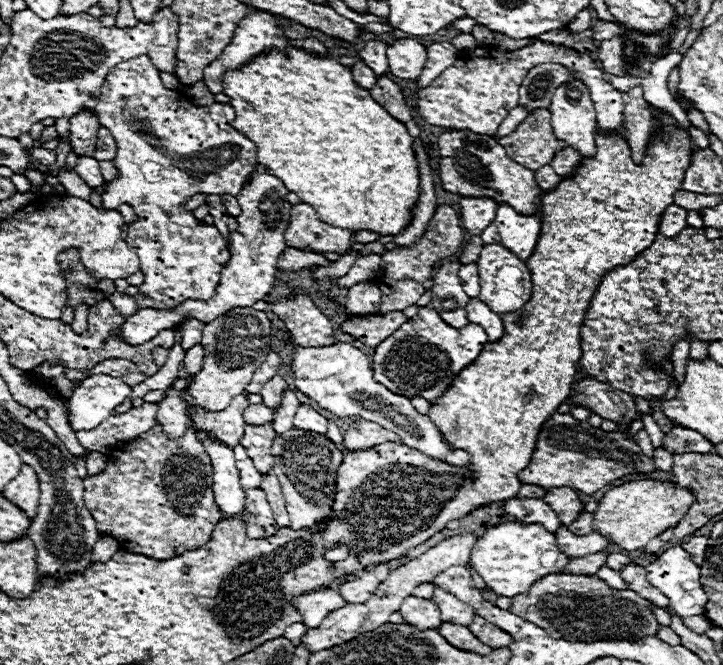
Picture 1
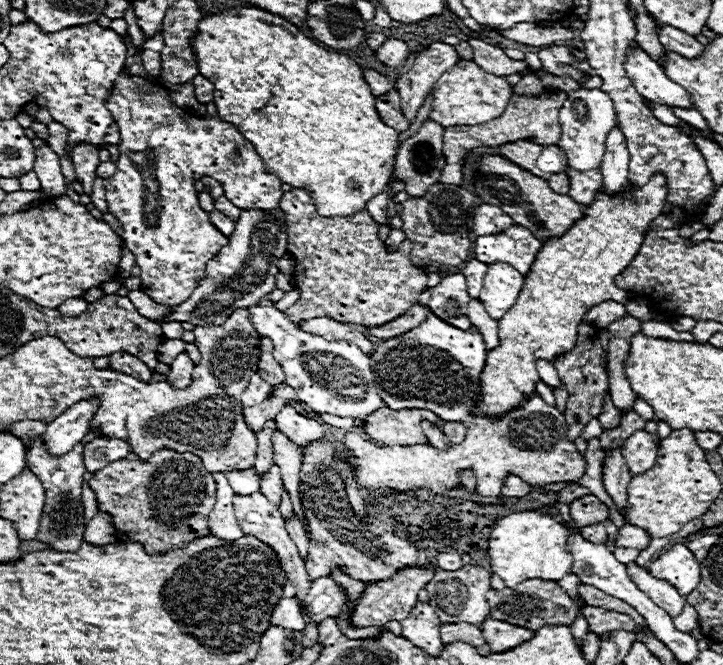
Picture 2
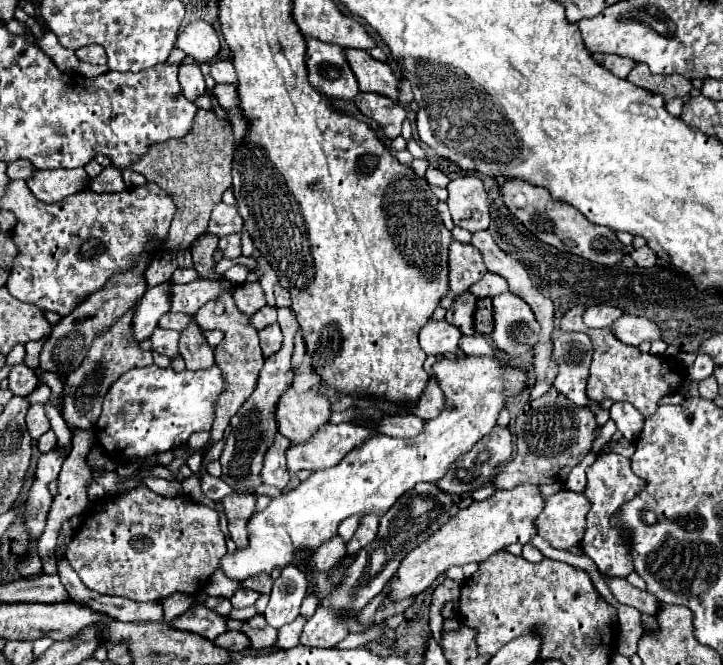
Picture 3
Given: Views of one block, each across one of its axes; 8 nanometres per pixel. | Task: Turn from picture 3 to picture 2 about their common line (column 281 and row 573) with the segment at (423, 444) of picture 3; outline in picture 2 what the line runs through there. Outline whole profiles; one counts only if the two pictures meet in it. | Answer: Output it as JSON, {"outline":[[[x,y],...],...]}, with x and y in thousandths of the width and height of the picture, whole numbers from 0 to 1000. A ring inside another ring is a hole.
{"outline":[[[750,764],[716,767],[692,779],[678,800],[678,854],[686,860],[703,884],[714,884],[733,869],[777,872],[791,857],[791,833],[783,827],[786,797]]]}

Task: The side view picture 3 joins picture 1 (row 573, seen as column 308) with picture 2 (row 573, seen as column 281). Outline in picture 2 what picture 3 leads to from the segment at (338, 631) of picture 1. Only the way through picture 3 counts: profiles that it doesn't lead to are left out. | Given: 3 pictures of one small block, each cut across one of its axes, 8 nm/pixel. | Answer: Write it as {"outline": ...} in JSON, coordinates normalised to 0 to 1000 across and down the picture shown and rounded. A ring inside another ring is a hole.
{"outline":[[[564,854],[564,857],[548,860],[545,869],[539,869],[539,872],[512,878],[490,917],[487,935],[492,941],[531,941],[539,932],[550,932],[550,935],[562,932],[567,926],[573,908],[578,908],[578,890],[589,881],[589,875],[595,872],[598,863],[600,863],[600,857]]]}

